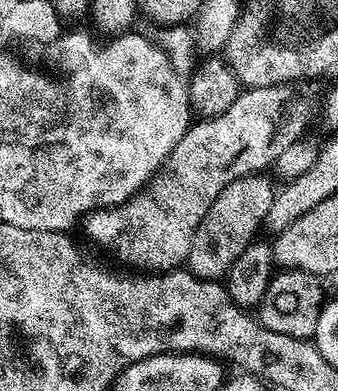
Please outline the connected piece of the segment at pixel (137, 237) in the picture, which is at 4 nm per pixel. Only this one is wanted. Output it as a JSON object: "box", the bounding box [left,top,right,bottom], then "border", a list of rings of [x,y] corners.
{"box":[81,84,301,274],"border":[[[285,84],[248,88],[240,91],[236,100],[221,114],[196,119],[137,195],[130,196],[124,204],[118,204],[115,208],[98,208],[87,214],[81,224],[84,234],[128,269],[143,274],[178,269],[186,261],[193,234],[217,194],[221,194],[221,190],[225,190],[225,186],[237,178],[270,169],[277,156],[300,135],[301,129],[294,114],[287,112],[287,108],[295,104],[295,91],[294,87]]]}

